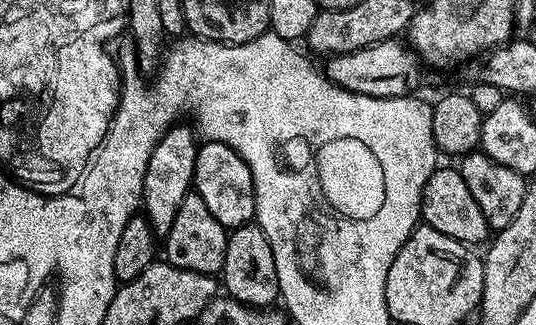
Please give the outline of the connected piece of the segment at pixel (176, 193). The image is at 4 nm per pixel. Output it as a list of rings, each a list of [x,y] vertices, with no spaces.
[[[182,122],[175,124],[166,131],[164,138],[160,138],[160,142],[156,142],[156,150],[152,150],[152,158],[148,158],[148,170],[144,174],[140,208],[150,223],[150,231],[158,238],[165,238],[168,230],[172,230],[176,210],[180,210],[180,202],[184,202],[194,182],[200,140],[193,127],[185,128],[184,125]]]

